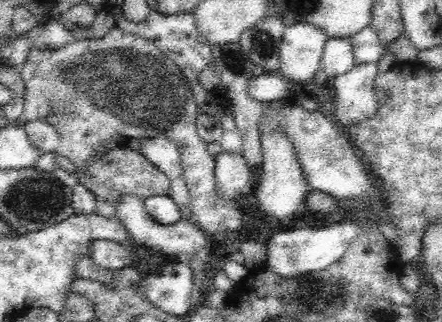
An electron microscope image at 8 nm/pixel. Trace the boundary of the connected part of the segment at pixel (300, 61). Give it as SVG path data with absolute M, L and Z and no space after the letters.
M309 23L286 27L280 43L279 71L283 78L306 83L315 77L329 38L325 31Z

